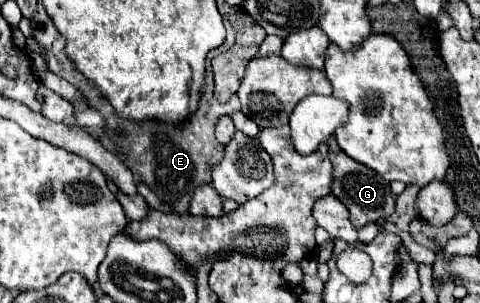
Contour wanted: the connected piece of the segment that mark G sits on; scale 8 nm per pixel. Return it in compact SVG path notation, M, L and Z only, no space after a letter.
M331 136L331 140L329 140L329 156L331 156L331 162L333 162L331 192L347 206L347 210L351 214L351 222L353 222L355 228L363 228L369 222L385 220L387 216L391 216L395 212L395 198L393 198L391 190L389 190L389 182L383 180L383 176L379 176L371 168L355 162L355 160L351 160L335 144L335 136Z

